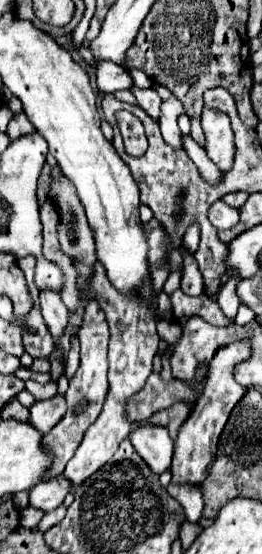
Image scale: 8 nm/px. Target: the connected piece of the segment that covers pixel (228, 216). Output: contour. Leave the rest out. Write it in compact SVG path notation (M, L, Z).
M222 200L214 202L210 208L210 222L216 230L228 230L232 226L236 226L236 222L240 222L240 214L236 208L226 206Z

